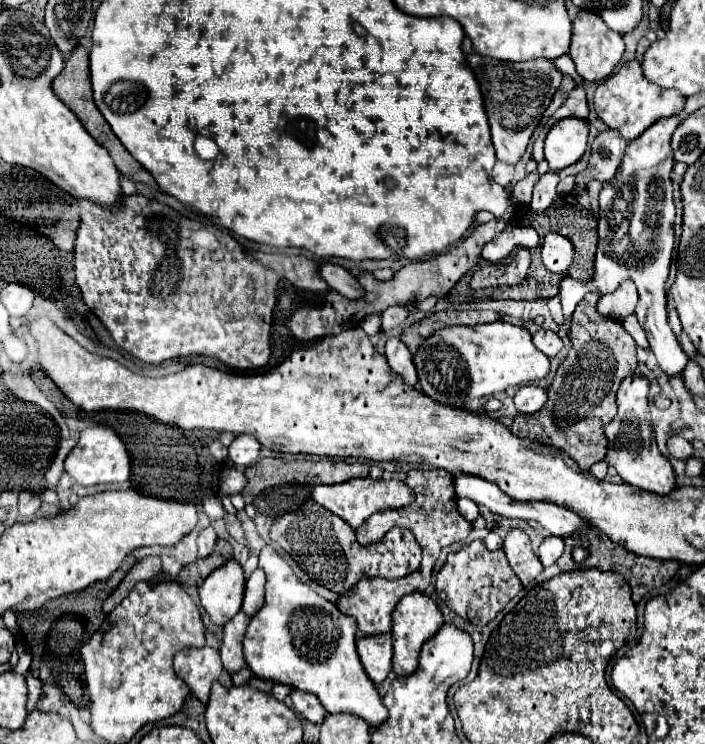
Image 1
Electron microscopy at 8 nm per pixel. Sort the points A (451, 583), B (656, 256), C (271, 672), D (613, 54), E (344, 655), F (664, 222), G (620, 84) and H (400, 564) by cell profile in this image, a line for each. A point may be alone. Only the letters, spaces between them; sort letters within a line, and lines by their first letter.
A
B F
C E
D
G
H

